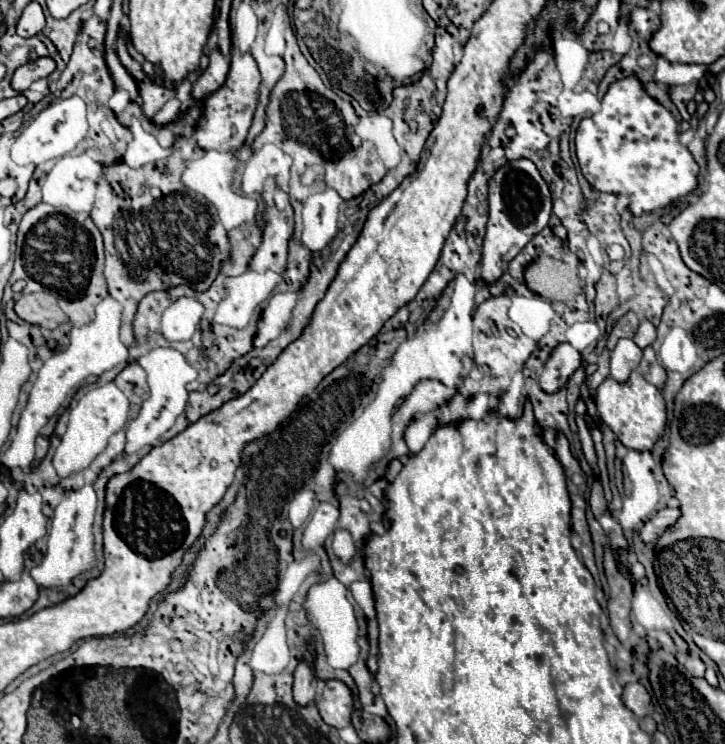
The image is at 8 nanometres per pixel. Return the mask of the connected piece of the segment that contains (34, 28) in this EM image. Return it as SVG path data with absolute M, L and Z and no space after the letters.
M30 2L26 8L24 8L24 14L18 22L18 36L22 38L30 38L30 36L36 36L42 28L46 26L46 20L44 20L44 12L40 8L38 2Z

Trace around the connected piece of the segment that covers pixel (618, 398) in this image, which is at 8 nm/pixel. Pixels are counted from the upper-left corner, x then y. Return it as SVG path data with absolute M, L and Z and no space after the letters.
M632 372L624 384L606 378L596 392L596 408L602 422L616 434L616 438L630 450L652 450L666 428L666 404L662 392L646 382L638 372Z

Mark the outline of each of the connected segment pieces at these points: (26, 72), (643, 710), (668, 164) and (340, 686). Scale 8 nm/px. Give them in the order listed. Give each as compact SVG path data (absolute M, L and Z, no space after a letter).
M38 58L34 62L28 62L14 72L12 88L18 92L24 92L30 88L32 82L36 82L40 78L48 78L54 70L56 70L56 62L52 58Z
M640 682L624 686L624 704L640 718L642 716L650 716L654 712L652 698L650 698L648 690Z
M622 78L608 86L602 106L596 114L584 118L576 130L576 158L584 178L598 192L626 194L630 198L628 210L634 216L658 212L668 204L694 192L698 186L698 164L686 146L680 144L680 128L674 116L654 98L644 94L644 86L636 78Z
M328 680L322 692L322 698L318 698L318 710L320 716L328 726L344 728L350 724L350 716L354 712L354 698L350 688L340 680Z

